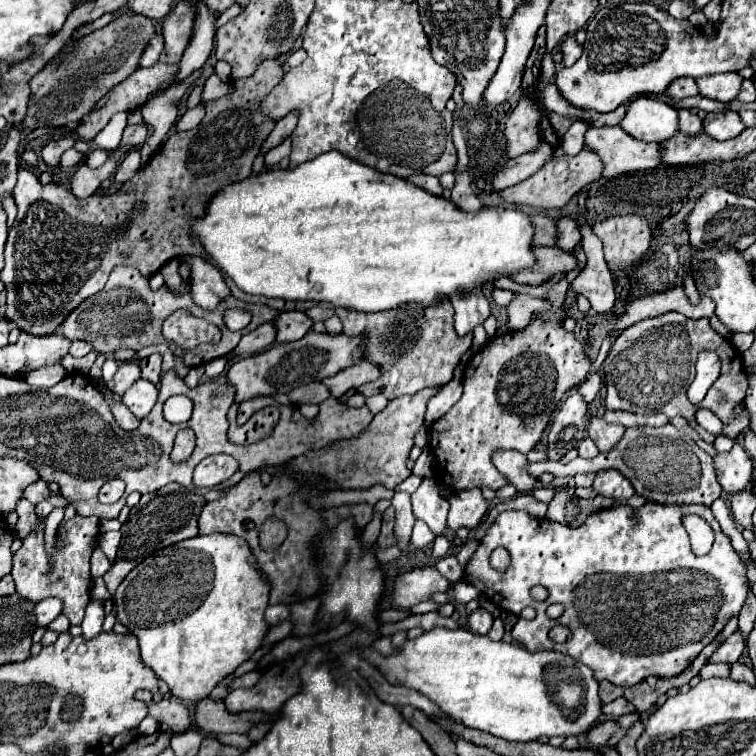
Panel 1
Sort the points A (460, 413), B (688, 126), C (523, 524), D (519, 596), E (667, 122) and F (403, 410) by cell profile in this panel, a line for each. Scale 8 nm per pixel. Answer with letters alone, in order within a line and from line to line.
A
B
C D
E
F

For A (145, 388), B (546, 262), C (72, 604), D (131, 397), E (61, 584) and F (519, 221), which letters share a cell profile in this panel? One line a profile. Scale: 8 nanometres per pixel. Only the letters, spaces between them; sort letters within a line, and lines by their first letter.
A D
B
C E
F

